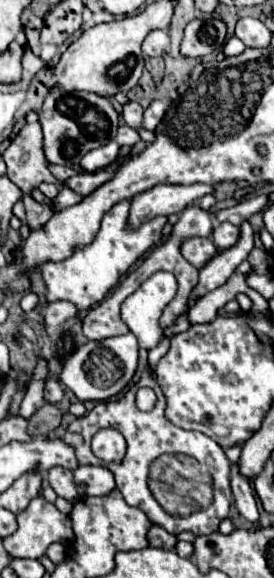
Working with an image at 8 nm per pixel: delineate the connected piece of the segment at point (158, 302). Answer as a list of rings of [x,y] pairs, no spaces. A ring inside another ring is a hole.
[[[157,271],[147,281],[143,281],[133,295],[129,295],[123,301],[121,319],[137,337],[139,347],[153,349],[159,343],[163,335],[159,317],[163,315],[163,309],[175,295],[177,295],[175,275],[167,271]]]

